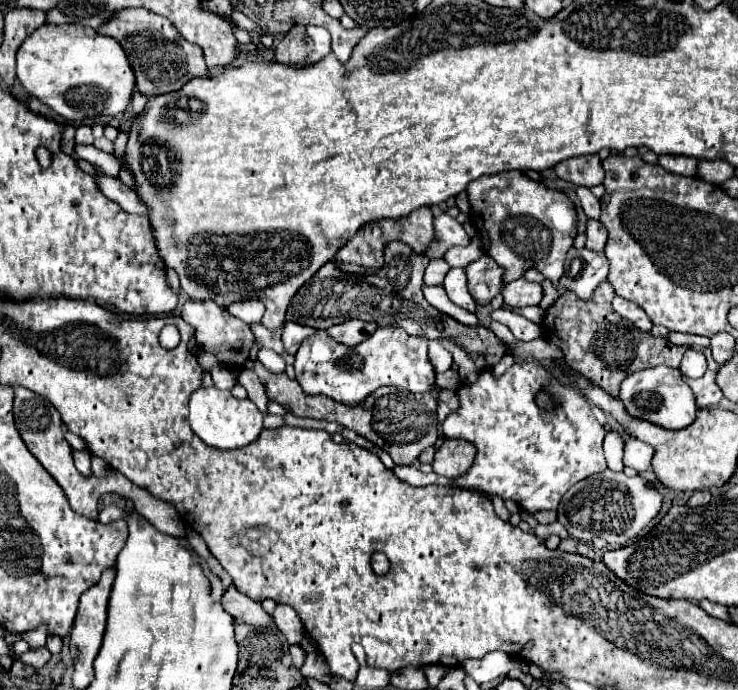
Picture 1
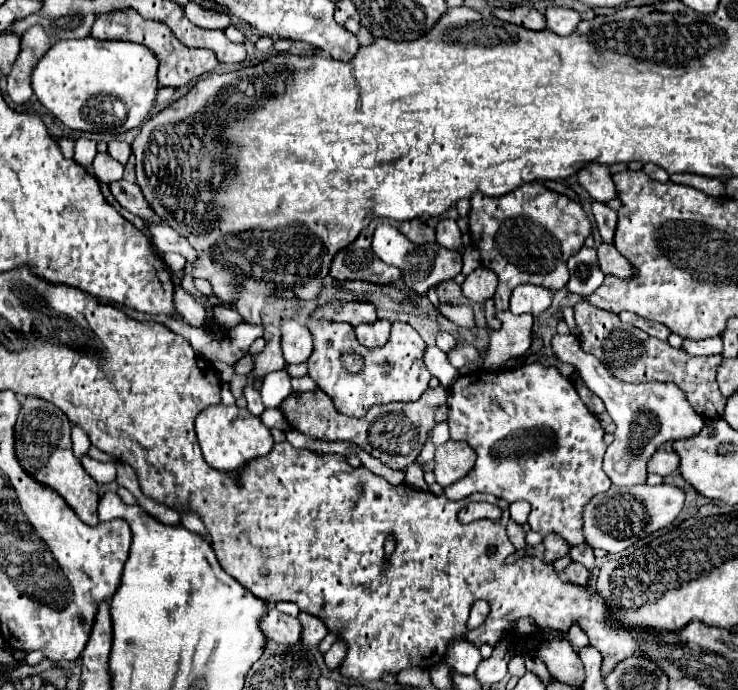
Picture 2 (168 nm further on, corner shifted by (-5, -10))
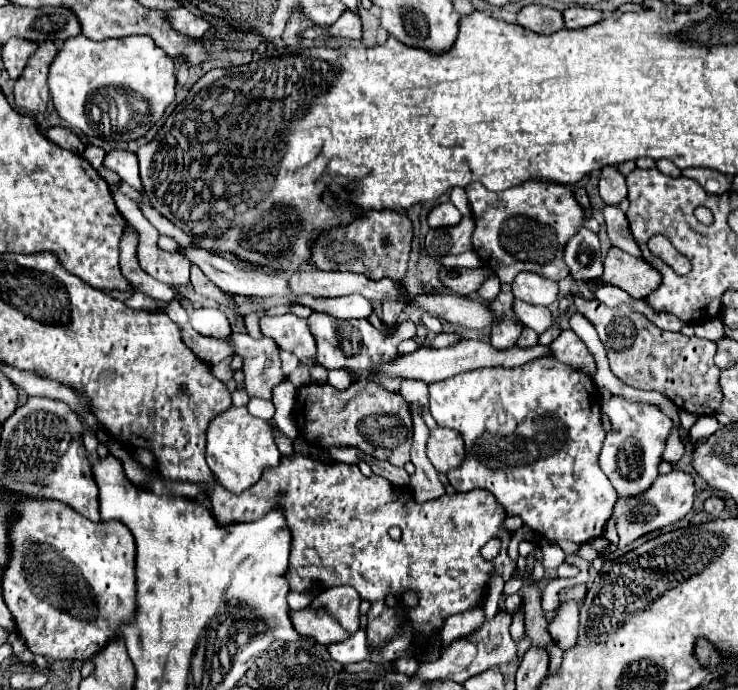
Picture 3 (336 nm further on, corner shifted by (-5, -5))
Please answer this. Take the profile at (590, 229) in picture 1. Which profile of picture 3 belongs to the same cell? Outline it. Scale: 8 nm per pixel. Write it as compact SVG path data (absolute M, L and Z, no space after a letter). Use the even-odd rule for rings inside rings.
M610 247L610 251L606 253L602 281L624 289L634 299L644 299L646 295L650 295L650 291L658 287L660 279L662 277L658 275L658 271L644 259L626 255L616 247Z

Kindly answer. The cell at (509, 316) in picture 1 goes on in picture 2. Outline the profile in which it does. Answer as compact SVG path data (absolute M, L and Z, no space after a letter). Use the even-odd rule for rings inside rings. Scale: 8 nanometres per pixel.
M554 334L550 344L552 344L552 350L558 360L574 364L582 382L596 396L602 398L606 412L610 414L610 418L616 424L614 442L608 446L608 450L604 454L604 466L602 466L604 472L608 474L608 478L612 480L612 484L616 484L616 486L646 484L646 478L648 478L646 464L664 442L688 438L702 430L704 418L698 416L690 408L686 396L682 394L682 390L678 386L664 384L664 382L646 382L646 384L622 382L616 376L612 376L612 372L608 368L604 368L600 360L596 360L594 356L584 352L580 346L580 340L572 334L568 334L568 336Z

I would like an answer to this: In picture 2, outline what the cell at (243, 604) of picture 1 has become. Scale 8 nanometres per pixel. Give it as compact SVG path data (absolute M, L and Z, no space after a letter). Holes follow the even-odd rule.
M272 608L260 622L264 634L274 640L274 642L280 642L280 644L286 644L286 646L292 646L296 642L300 642L300 636L302 636L302 628L300 628L300 620L298 618L292 618L288 614L282 614L278 612L276 608Z

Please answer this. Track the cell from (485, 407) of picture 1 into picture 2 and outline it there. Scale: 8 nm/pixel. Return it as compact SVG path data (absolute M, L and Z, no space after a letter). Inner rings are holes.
M532 362L532 364L526 364L522 368L516 368L516 370L476 370L476 372L470 372L466 376L460 376L448 390L448 426L450 426L450 440L462 440L466 444L472 446L472 450L476 452L476 464L474 468L458 482L454 482L452 486L448 486L444 492L450 500L462 500L474 492L486 492L486 494L494 494L506 502L516 502L516 500L526 500L532 504L532 512L528 516L528 522L530 522L530 528L542 536L548 536L548 534L558 534L562 540L566 540L570 546L578 546L584 542L584 536L582 536L582 512L584 512L584 506L592 500L592 496L596 494L602 494L606 492L612 482L610 478L604 474L602 470L602 456L606 452L606 444L604 444L604 430L598 422L598 418L584 406L584 402L580 400L578 392L576 392L576 386L572 380L564 378L554 366L542 366L538 362Z

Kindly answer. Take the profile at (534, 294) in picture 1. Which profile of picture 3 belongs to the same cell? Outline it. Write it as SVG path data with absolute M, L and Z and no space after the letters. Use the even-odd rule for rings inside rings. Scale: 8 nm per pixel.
M520 273L512 283L516 299L530 305L552 305L558 299L558 283L534 273Z

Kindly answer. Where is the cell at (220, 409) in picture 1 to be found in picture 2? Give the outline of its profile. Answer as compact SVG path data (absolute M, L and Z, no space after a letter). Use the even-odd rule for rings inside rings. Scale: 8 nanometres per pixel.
M216 404L216 406L208 406L206 410L202 410L200 416L196 418L196 434L198 434L198 440L200 440L204 460L214 470L224 472L224 474L232 474L232 476L238 476L240 470L250 460L266 456L274 446L272 434L260 422L260 418L252 416L248 412L248 408L238 408L236 404L234 406Z

